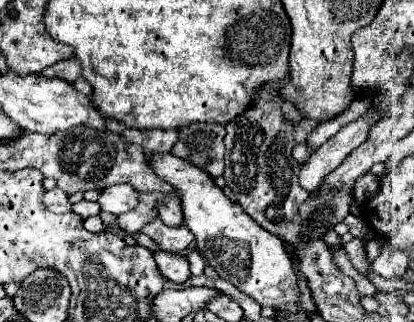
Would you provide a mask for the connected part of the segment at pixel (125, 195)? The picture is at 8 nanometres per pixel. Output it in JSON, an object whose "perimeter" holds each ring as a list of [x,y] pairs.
{"perimeter":[[[114,185],[100,193],[98,203],[102,211],[122,215],[138,205],[138,191],[134,191],[132,185]]]}

